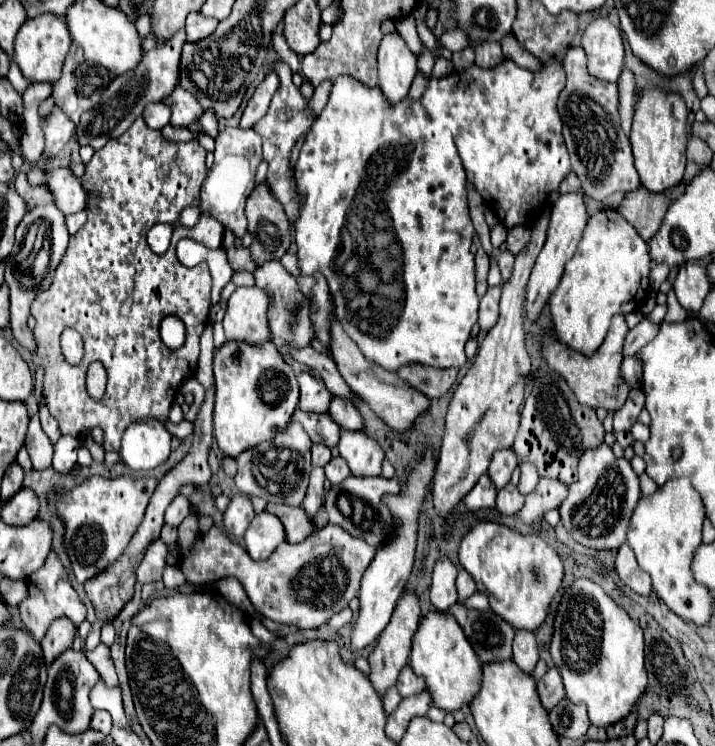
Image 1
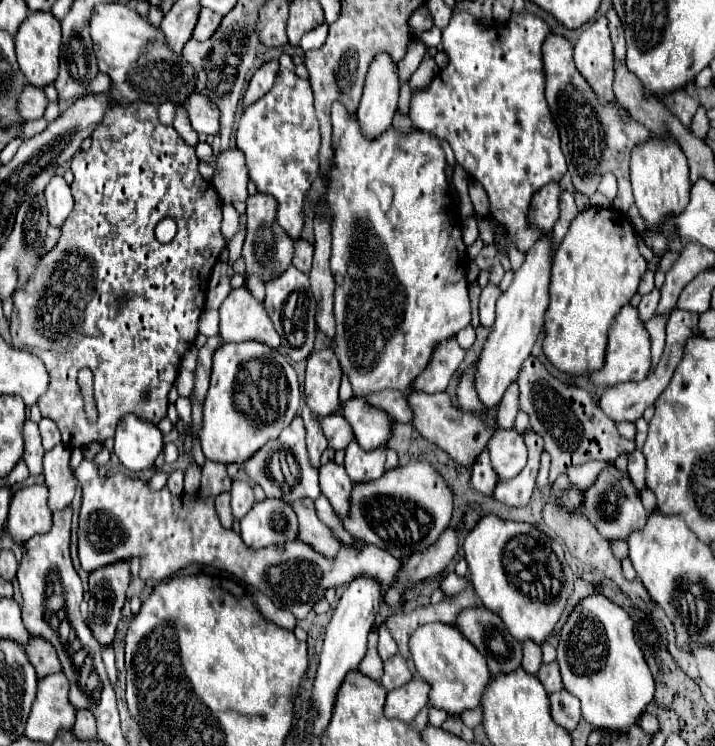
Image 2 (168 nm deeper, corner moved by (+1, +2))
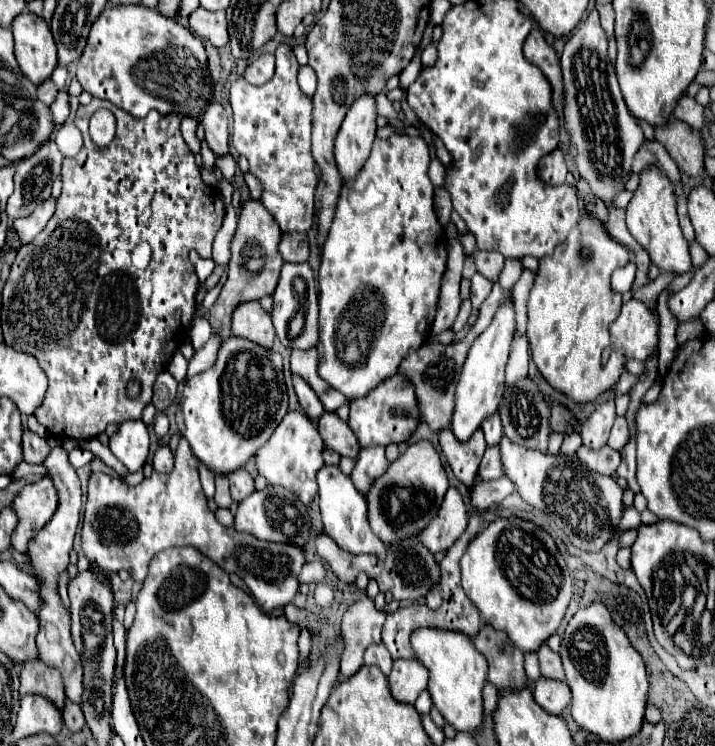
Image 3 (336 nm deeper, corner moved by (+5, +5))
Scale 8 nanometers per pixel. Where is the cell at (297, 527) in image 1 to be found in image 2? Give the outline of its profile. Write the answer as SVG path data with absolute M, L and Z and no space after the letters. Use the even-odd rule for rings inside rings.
M306 498L296 500L296 502L292 502L292 508L298 516L298 540L316 548L318 552L334 558L340 544L334 536L330 536L330 528L318 520L314 502L306 500Z

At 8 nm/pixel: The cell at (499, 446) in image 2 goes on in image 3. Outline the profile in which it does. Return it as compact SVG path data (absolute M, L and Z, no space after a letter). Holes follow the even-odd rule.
M502 437L500 447L504 475L516 485L520 497L528 505L550 515L574 547L596 553L606 541L616 537L624 505L622 489L610 475L592 471L576 455L552 455L538 449L526 449L510 443L506 437Z

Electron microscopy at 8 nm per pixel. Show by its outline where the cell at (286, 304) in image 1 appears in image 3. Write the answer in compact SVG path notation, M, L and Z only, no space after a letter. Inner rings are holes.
M284 263L278 287L272 295L272 321L282 345L290 349L310 349L318 341L318 291L314 271L308 263Z

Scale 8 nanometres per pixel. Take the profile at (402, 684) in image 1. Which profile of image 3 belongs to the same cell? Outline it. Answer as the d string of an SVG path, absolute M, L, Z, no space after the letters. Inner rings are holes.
M382 643L380 645L370 645L364 653L364 665L376 665L376 667L380 667L380 671L384 675L390 675L392 657L390 657L388 649Z

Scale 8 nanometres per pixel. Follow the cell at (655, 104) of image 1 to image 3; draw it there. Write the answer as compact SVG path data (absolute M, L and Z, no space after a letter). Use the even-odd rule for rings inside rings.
M654 167L640 173L640 177L640 187L626 207L626 227L634 235L634 239L648 251L652 265L656 265L660 271L670 271L676 275L688 273L692 269L692 259L688 253L688 241L684 239L678 223L676 197L672 191L674 185Z

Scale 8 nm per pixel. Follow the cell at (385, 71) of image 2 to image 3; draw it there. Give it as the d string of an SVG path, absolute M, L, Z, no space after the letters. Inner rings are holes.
M362 95L348 109L336 141L334 163L342 177L342 183L352 181L370 155L372 141L376 137L376 103L374 97Z

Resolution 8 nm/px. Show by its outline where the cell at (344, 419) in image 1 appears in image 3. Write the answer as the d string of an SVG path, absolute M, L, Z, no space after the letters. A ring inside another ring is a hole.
M396 373L394 377L388 377L372 389L364 399L354 399L350 403L350 417L348 425L358 437L362 447L372 445L390 445L390 443L404 443L418 427L418 401L414 393L414 385L402 377L402 373Z

